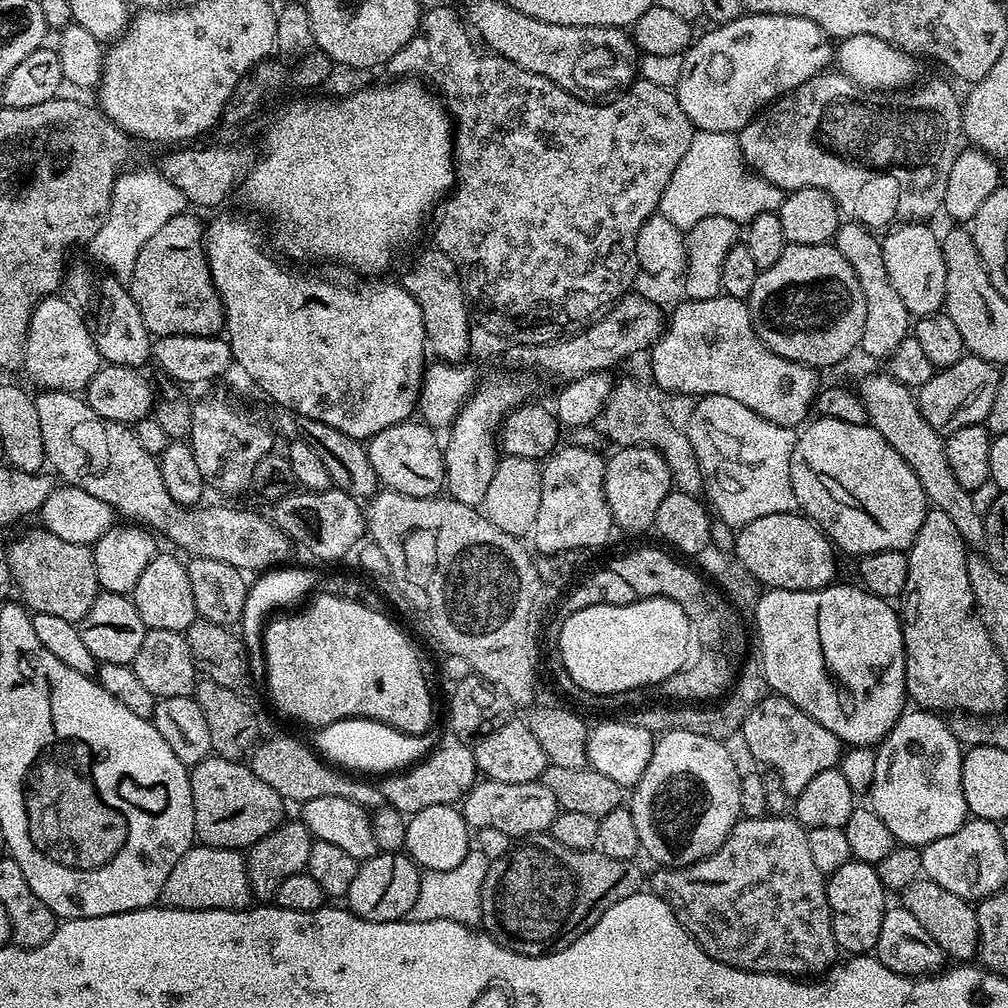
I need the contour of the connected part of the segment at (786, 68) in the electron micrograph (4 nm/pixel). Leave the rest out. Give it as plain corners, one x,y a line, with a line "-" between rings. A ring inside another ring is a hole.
758,12
709,29
683,53
680,77
674,83
678,102
696,130
739,133
757,112
810,77
821,75
834,60
828,33
801,16

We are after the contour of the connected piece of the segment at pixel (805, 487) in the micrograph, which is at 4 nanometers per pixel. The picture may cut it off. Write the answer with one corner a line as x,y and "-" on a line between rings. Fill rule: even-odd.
829,416
814,420
805,423
802,428
804,433
801,431
797,435
790,462
790,478
799,511
817,525
841,553
849,552
853,558
870,552
911,548
930,507
918,474
871,424
842,422
-
812,480
820,484
820,492
812,492

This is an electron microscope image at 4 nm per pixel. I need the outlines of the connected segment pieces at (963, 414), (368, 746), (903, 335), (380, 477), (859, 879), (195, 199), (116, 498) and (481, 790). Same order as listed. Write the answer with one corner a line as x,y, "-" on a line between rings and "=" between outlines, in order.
971,354
954,362
954,366
933,371
932,377
915,393
916,405
920,408
922,418
926,418
926,422
930,422
930,426
934,426
934,430
941,434
951,434
966,426
984,424
990,414
990,406
994,406
994,394
998,390
1000,373
1001,369
997,365
=
353,718
330,722
324,728
315,729
315,751
321,760
349,773
363,774
368,778
380,778
399,772
421,761
438,743
435,731
400,732
377,720
=
844,222
836,231
834,247
840,251
842,258
846,258
846,262
850,262
858,278
858,286
862,286
862,294
866,298
866,326
864,337
860,339
860,348
866,355
883,361
892,355
900,343
909,339
910,313
906,310
902,298
898,298
898,290
894,290
894,282
890,282
890,274
886,274
886,258
881,237
865,224
=
409,418
402,424
395,424
367,441
370,466
374,466
377,481
387,491
406,494
414,498
436,496
445,487
444,449
435,431
423,422
=
853,858
846,861
838,870
831,872
826,883
828,885
828,901
832,911
832,929
834,930
837,949
844,951
845,948
848,954
871,953
878,942
878,936
882,934
882,918
886,911
886,903
884,904
886,889
878,878
875,864
867,864
=
182,146
178,152
168,150
160,160
158,171
165,176
184,196
189,205
197,204
200,208
212,208
232,187
239,185
244,177
248,175
254,164
254,156
251,156
244,148
192,148
196,146
=
41,391
36,396
36,405
38,422
42,426
44,455
50,468
52,464
51,471
57,477
60,475
63,483
86,490
86,494
94,494
94,498
100,498
117,513
122,512
129,521
139,522
155,533
162,532
192,556
218,558
218,562
226,562
245,574
260,574
287,561
284,559
294,549
293,541
267,515
259,516
248,508
223,508
220,504
212,504
209,508
176,504
166,490
166,482
162,482
162,474
154,470
154,457
144,449
142,442
138,442
135,431
129,425
102,418
88,405
87,399
74,392
=
484,778
464,797
462,811
469,829
493,828
502,830
502,834
513,838
532,838
537,834
547,833
562,810
554,794
550,794
550,790
542,782
507,784

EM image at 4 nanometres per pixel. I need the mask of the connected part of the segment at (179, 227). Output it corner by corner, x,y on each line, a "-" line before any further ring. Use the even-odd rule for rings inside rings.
189,214
170,218
146,241
134,258
134,270
126,287
153,337
186,334
215,336
225,331
224,304
212,281
208,255
204,253
205,225

